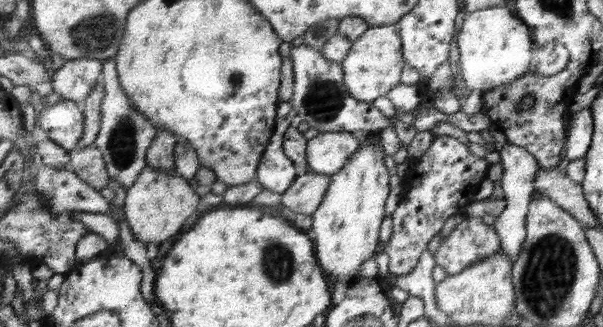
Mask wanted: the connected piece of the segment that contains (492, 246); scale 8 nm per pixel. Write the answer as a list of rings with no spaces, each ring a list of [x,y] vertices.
[[[466,215],[466,220],[458,224],[457,228],[441,240],[434,259],[438,266],[442,266],[447,275],[454,275],[471,267],[472,264],[479,263],[480,260],[488,256],[494,256],[501,248],[501,239],[496,235],[493,225],[486,225],[482,222],[482,217],[471,217]]]

